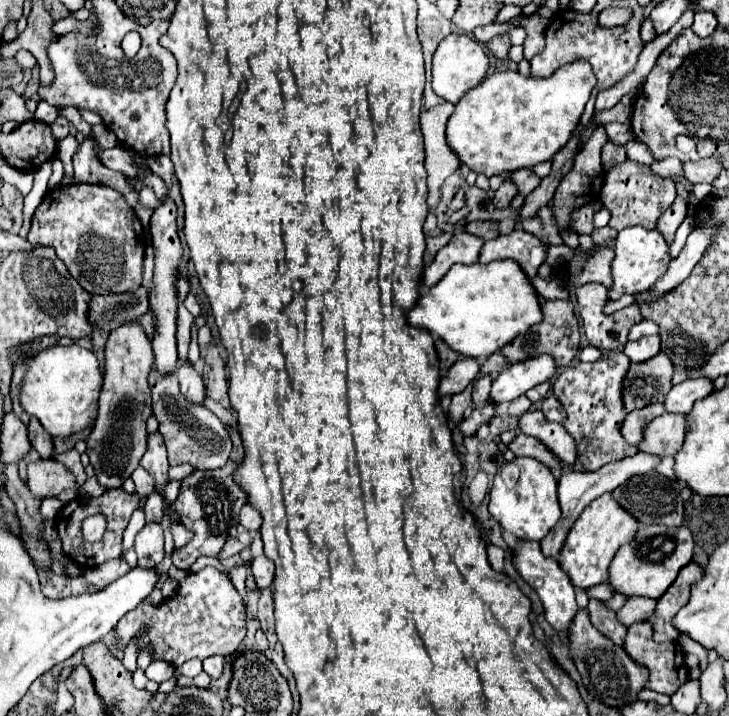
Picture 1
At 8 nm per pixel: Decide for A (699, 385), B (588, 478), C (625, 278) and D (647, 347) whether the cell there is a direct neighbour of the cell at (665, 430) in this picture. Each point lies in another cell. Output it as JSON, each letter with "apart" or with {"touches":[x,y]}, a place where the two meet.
{"A":{"touches":[676,413]},"B":{"touches":[650,453]},"C":"apart","D":"apart"}

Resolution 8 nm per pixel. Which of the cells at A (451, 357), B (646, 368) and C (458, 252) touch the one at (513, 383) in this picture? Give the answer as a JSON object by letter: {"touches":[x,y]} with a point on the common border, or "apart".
{"A":"apart","B":"apart","C":"apart"}

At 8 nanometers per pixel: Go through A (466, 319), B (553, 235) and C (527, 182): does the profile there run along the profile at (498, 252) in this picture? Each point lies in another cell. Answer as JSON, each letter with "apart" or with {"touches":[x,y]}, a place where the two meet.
{"A":{"touches":[510,259]},"B":{"touches":[533,234]},"C":"apart"}

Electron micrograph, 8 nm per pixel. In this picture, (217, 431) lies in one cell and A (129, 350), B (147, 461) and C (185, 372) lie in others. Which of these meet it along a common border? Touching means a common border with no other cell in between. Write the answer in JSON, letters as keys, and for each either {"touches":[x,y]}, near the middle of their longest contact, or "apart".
{"A":{"touches":[150,390]},"B":{"touches":[165,447]},"C":{"touches":[182,393]}}

